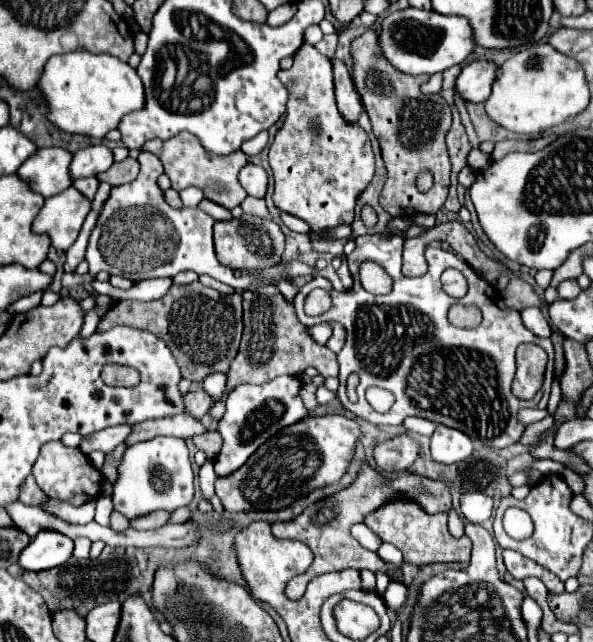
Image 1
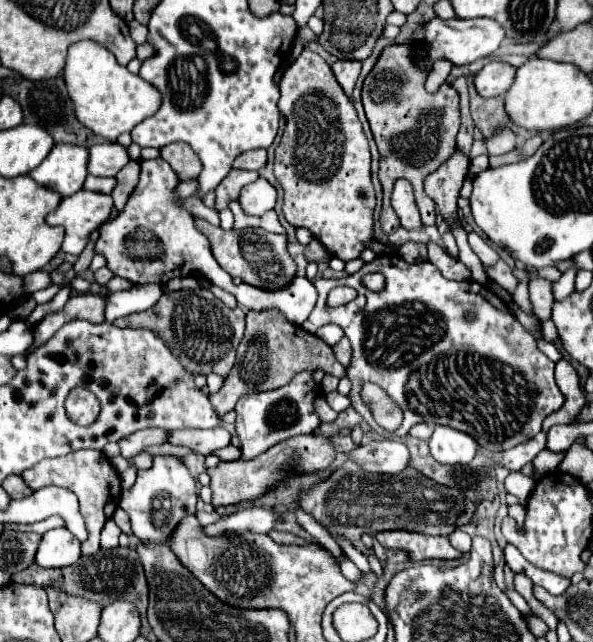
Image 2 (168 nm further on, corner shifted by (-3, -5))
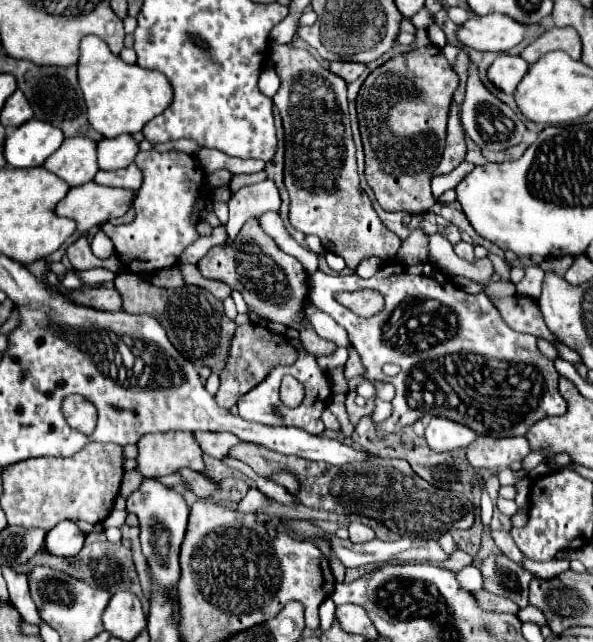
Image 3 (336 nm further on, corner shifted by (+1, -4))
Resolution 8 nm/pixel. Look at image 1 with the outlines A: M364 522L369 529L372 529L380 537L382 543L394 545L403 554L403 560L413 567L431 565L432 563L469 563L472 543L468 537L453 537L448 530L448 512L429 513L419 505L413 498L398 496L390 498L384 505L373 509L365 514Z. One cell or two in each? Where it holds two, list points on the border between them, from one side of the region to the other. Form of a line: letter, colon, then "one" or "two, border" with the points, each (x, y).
A: one

